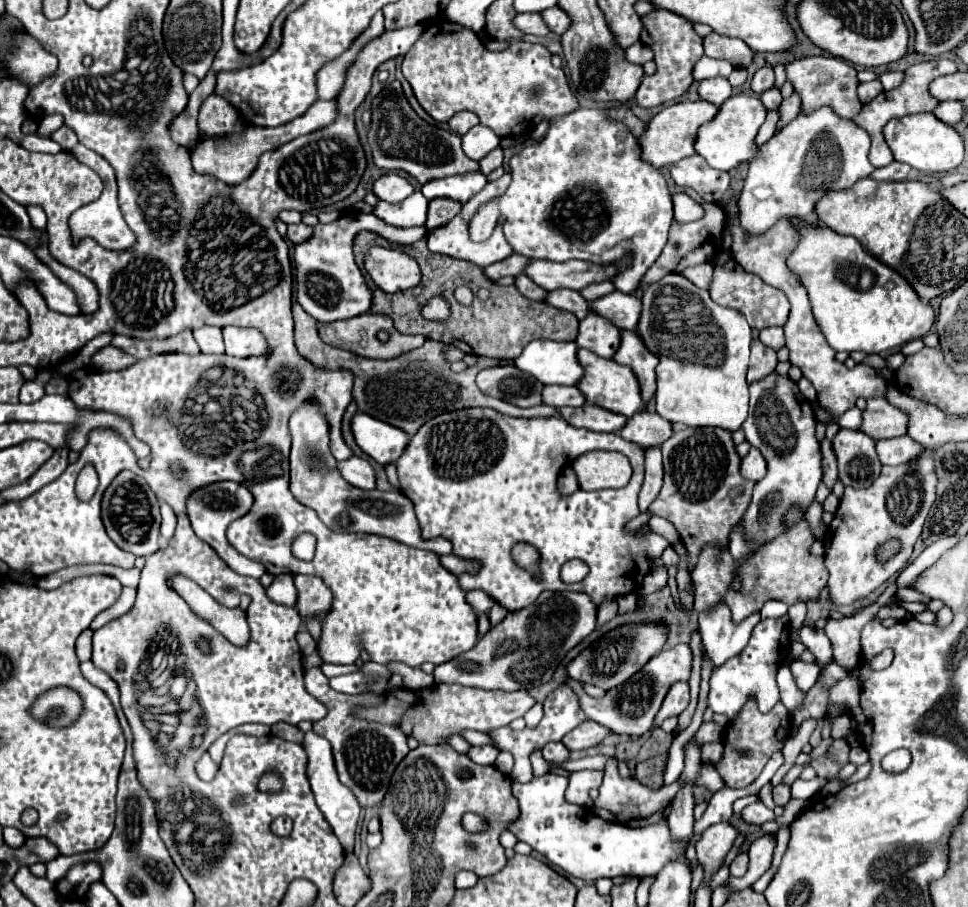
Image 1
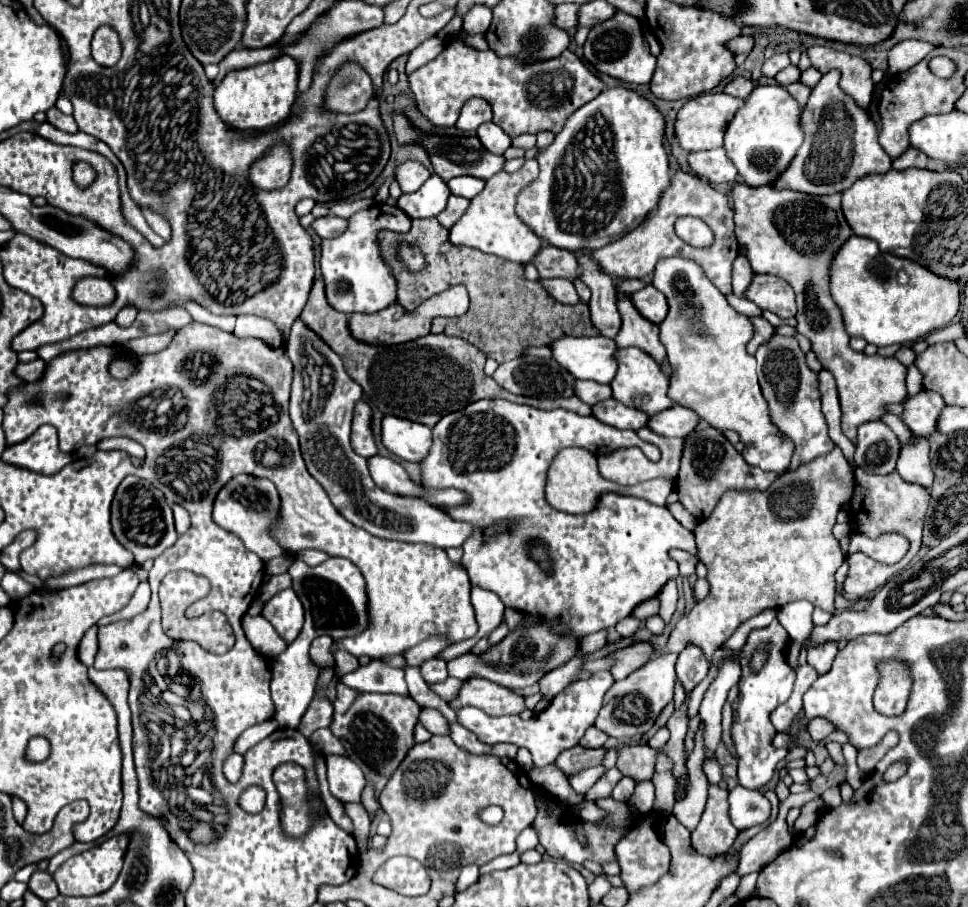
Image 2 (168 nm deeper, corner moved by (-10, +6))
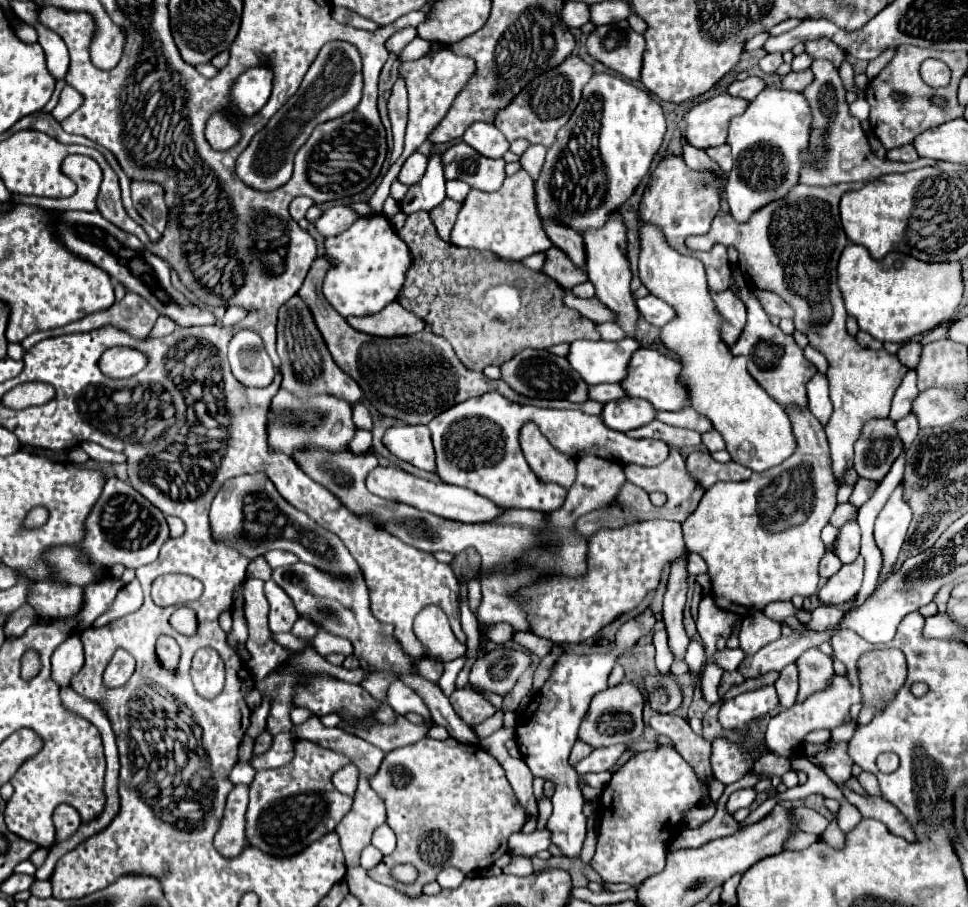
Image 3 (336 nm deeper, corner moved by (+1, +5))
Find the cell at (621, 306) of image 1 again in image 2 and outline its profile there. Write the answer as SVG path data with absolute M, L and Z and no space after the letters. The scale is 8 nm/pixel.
M648 284L644 290L636 292L630 296L634 306L638 308L638 312L642 316L646 316L648 320L652 320L654 324L660 324L666 314L668 314L668 300L666 296L662 296L652 284Z

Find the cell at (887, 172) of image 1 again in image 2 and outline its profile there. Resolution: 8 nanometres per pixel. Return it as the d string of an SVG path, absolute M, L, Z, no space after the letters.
M908 148L902 156L898 156L892 166L894 168L926 168L926 162L928 162L928 156L916 148Z

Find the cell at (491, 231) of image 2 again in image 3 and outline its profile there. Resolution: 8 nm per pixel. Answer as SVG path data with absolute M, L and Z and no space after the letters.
M519 169L515 175L503 181L501 189L493 193L471 189L451 231L451 243L457 247L491 251L507 261L521 261L533 253L543 253L553 247L549 237L545 237L543 223L535 209L533 179L529 177L529 173L525 173L525 169Z

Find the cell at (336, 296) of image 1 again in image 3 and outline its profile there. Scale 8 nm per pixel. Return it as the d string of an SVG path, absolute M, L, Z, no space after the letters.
M383 213L359 217L341 235L327 237L323 257L331 265L323 279L323 295L343 317L379 313L395 301L405 281L405 269L409 269L409 249Z

